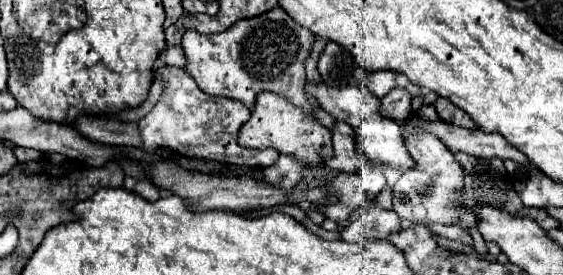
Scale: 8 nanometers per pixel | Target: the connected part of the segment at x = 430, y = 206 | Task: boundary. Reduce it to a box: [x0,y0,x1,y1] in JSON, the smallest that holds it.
[393,122,475,228]

